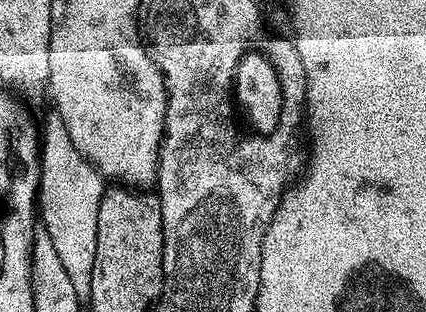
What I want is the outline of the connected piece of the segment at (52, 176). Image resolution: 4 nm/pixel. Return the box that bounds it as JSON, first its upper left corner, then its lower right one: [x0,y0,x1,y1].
[42,137,106,263]

